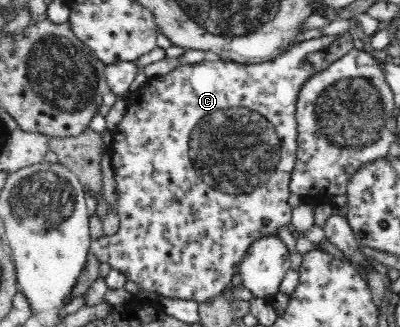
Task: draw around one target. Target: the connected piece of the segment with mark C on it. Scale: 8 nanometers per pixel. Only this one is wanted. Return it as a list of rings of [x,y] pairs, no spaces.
[[[355,19],[345,23],[342,33],[321,35],[299,44],[289,47],[280,55],[271,60],[261,61],[255,64],[243,64],[235,61],[223,60],[211,57],[195,64],[181,63],[174,70],[166,74],[159,74],[147,78],[143,85],[131,93],[126,99],[126,111],[111,133],[112,139],[109,146],[109,154],[115,177],[115,192],[119,216],[119,230],[111,236],[101,236],[94,240],[90,246],[91,252],[100,262],[107,262],[113,269],[123,273],[127,280],[137,282],[141,290],[155,293],[159,298],[179,298],[180,300],[195,300],[195,302],[210,302],[223,293],[231,277],[239,273],[239,264],[249,249],[249,245],[261,236],[277,236],[279,226],[287,226],[291,222],[292,206],[287,203],[290,188],[288,182],[290,172],[296,163],[297,150],[297,121],[296,102],[303,83],[316,72],[329,68],[334,60],[345,56],[355,46],[355,32],[358,22]]]

